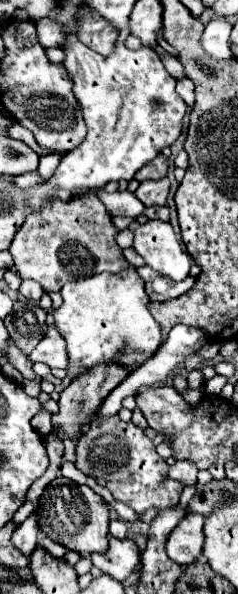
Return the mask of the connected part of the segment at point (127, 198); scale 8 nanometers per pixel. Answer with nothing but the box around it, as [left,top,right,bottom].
[97,190,145,218]

